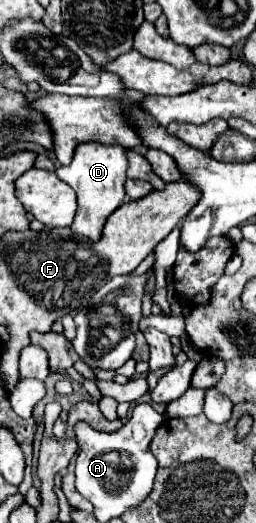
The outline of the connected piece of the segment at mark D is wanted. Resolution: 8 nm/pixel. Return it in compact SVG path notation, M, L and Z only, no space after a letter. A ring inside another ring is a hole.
M98 142L80 144L74 152L74 160L70 162L70 166L60 166L54 170L58 174L58 178L64 180L66 184L70 184L78 196L76 218L70 226L70 230L74 234L82 234L82 236L90 238L92 242L100 240L106 218L122 204L122 198L126 194L124 182L126 182L126 168L128 168L124 150L126 148L118 146L118 144L110 144L110 146L98 144Z

